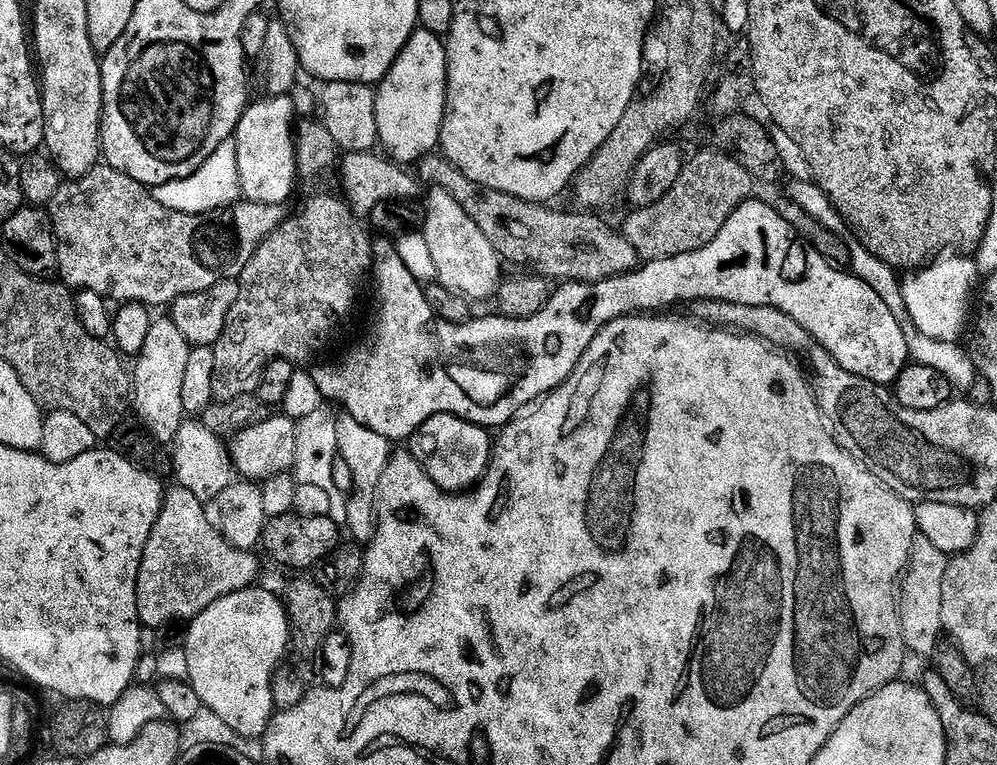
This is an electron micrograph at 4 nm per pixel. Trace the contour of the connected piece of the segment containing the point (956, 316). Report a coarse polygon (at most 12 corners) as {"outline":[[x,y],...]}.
{"outline":[[944,256],[903,285],[907,319],[957,343],[978,282],[971,259]]}

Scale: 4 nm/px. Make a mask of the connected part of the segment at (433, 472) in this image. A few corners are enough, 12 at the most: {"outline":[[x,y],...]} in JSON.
{"outline":[[439,412],[406,442],[428,477],[457,491],[494,448],[478,424]]}

